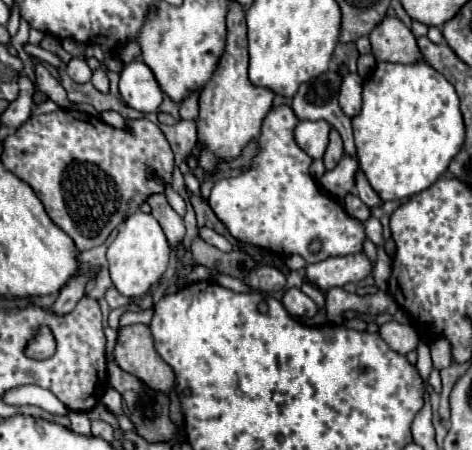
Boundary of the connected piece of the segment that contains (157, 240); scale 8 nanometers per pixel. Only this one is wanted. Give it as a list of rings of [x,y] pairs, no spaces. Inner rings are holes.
[[[141,211],[129,215],[123,221],[115,241],[107,249],[107,263],[109,263],[109,275],[113,281],[113,287],[129,299],[145,295],[149,291],[149,287],[155,285],[161,279],[161,275],[165,273],[169,255],[171,255],[171,247],[167,243],[167,237],[165,237],[161,225],[157,223],[157,219],[153,215],[147,215]]]

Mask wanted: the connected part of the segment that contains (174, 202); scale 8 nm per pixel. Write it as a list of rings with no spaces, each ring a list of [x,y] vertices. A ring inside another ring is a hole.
[[[165,185],[165,197],[167,197],[169,205],[183,217],[183,215],[185,215],[185,201],[183,201],[181,195],[177,195],[177,193],[171,189],[171,185]]]

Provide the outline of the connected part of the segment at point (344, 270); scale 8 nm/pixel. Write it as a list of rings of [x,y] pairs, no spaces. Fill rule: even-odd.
[[[365,253],[329,257],[325,261],[307,265],[307,279],[311,285],[327,291],[331,287],[343,287],[345,283],[359,283],[371,273],[371,261]]]

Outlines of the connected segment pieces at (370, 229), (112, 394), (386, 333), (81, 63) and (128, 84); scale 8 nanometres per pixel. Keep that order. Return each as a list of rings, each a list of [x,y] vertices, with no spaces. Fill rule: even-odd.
[[[371,217],[369,221],[365,221],[365,229],[367,229],[367,237],[369,237],[377,247],[381,247],[381,245],[385,243],[385,239],[383,239],[383,227],[381,227],[379,219]]]
[[[109,387],[109,389],[105,391],[105,395],[103,395],[101,401],[103,401],[103,405],[109,407],[111,411],[121,413],[121,401],[123,401],[123,399],[121,399],[121,395],[119,395],[113,387]]]
[[[389,321],[389,323],[379,327],[379,333],[387,341],[387,345],[401,355],[407,355],[409,351],[413,351],[419,343],[417,331],[413,329],[413,325],[403,325],[403,323],[397,323],[397,321]]]
[[[73,57],[73,59],[67,63],[65,73],[67,73],[75,83],[87,83],[87,81],[91,81],[91,75],[93,75],[93,71],[91,71],[89,65],[87,65],[87,61],[81,59],[81,57]]]
[[[131,61],[123,65],[119,93],[129,107],[141,113],[157,111],[163,101],[163,91],[159,89],[151,69],[143,61]]]

